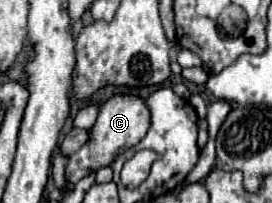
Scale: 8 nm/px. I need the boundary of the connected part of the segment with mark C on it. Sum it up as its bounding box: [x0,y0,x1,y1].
[67,94,151,184]

